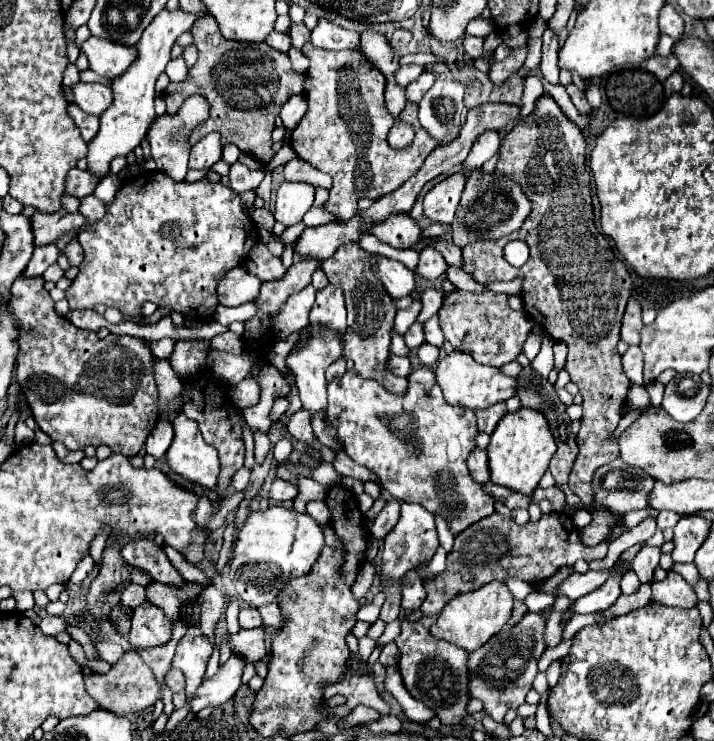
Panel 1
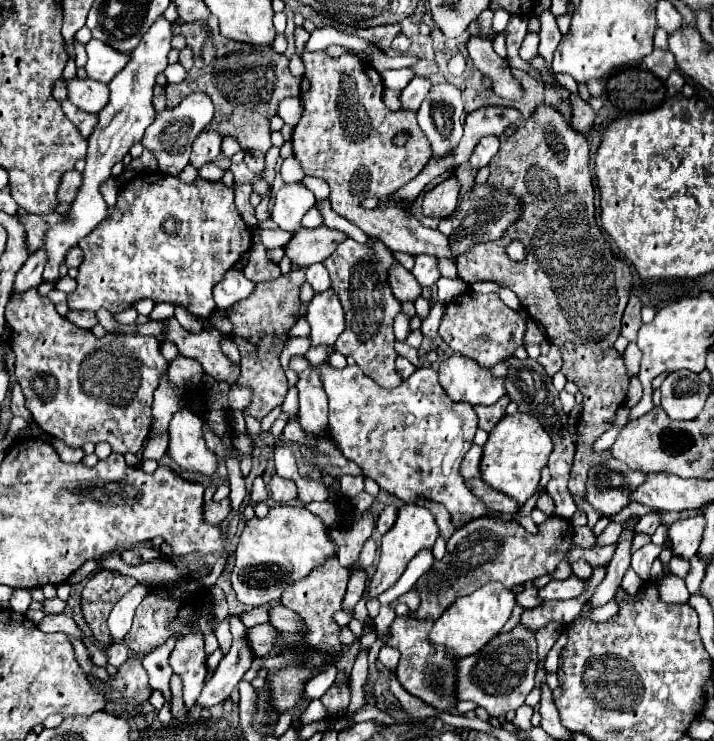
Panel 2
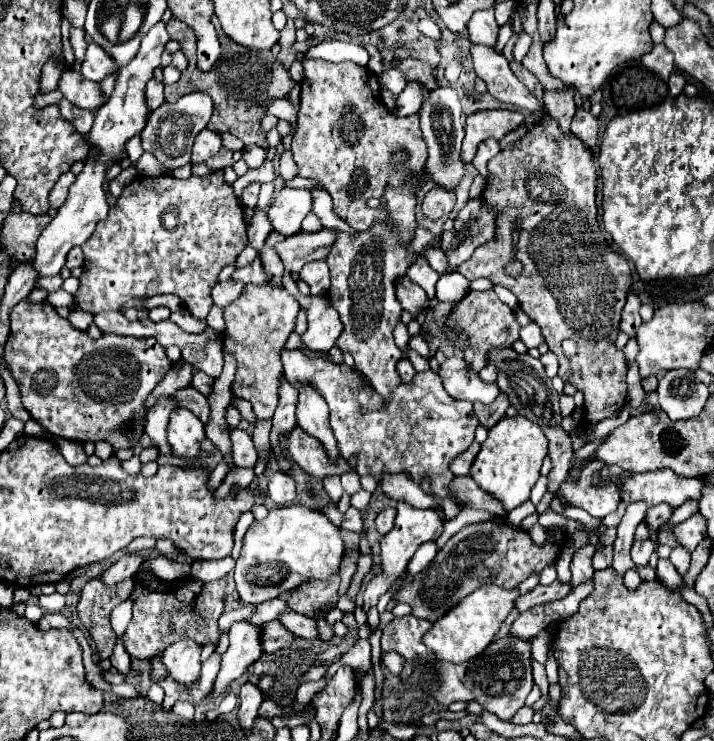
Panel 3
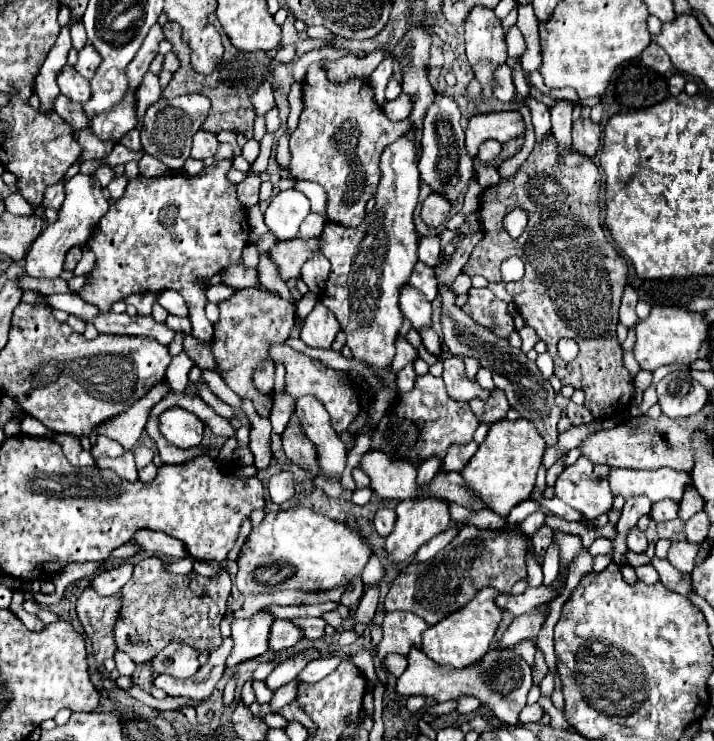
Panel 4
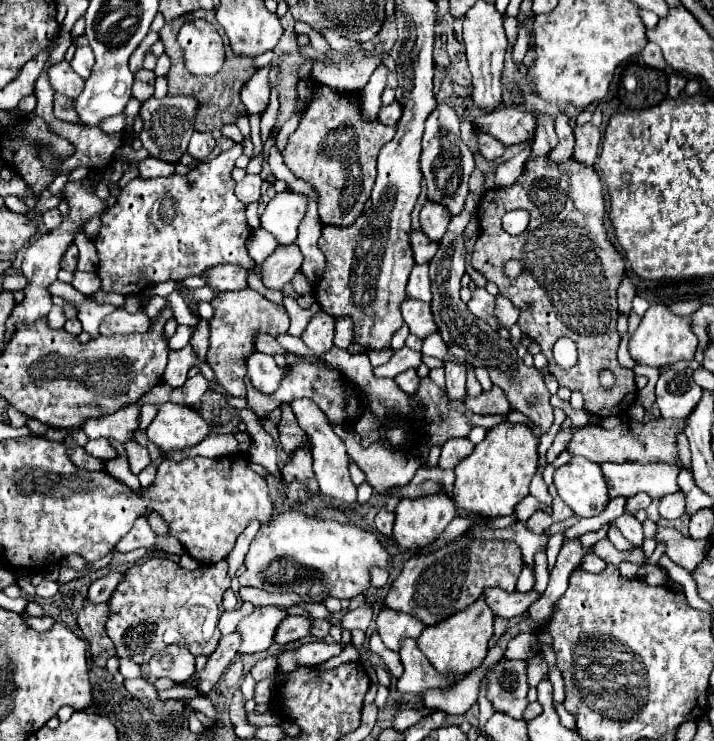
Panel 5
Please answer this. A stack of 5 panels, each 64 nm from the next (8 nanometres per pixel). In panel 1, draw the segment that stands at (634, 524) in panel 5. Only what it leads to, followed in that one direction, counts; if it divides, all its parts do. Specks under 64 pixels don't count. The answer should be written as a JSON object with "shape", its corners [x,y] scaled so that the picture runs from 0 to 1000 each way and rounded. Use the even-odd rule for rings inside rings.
{"shape":[[[902,737],[885,756],[885,769],[894,775],[896,785],[913,785],[913,772],[922,764],[924,753],[924,740],[916,737]]]}

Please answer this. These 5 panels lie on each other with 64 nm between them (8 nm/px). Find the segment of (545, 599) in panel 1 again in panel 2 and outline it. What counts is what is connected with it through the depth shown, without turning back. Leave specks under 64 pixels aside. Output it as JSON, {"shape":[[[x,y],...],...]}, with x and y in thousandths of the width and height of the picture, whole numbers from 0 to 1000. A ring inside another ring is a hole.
{"shape":[[[745,784],[734,788],[734,796],[723,804],[723,810],[735,822],[749,821],[759,814],[759,811],[754,810],[752,794]]]}

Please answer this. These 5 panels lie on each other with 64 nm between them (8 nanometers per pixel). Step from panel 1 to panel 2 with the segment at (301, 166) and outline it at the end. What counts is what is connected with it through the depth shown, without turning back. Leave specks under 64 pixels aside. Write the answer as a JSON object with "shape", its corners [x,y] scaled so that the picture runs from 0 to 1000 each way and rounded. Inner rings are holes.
{"shape":[[[401,213],[398,219],[395,219],[395,224],[392,224],[392,235],[395,235],[395,243],[398,246],[420,246],[429,235],[423,232],[423,227],[420,227],[420,221],[417,221],[417,216],[415,213]]]}

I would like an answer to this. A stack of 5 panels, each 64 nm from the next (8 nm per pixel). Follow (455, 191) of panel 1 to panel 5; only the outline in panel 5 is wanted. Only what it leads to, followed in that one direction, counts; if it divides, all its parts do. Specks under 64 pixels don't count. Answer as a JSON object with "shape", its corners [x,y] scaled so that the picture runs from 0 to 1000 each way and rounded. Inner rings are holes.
{"shape":[[[597,273],[588,283],[588,308],[605,327],[616,327],[622,321],[622,313],[627,313],[630,294],[633,289],[622,278]]]}

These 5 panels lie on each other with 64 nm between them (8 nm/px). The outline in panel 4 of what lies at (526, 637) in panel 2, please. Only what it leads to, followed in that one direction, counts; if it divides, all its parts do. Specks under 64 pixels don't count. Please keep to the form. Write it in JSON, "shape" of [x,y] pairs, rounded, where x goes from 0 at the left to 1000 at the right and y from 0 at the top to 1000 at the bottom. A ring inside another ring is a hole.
{"shape":[[[583,872],[574,874],[569,891],[571,891],[571,901],[557,915],[557,923],[555,923],[557,937],[569,937],[569,939],[588,937],[588,939],[611,942],[616,947],[639,945],[644,937],[658,937],[658,939],[667,939],[675,950],[683,950],[692,966],[711,977],[725,974],[725,964],[737,953],[737,937],[745,926],[742,899],[728,885],[717,883],[714,874],[703,877],[700,883],[692,880],[689,874],[672,893],[647,904],[639,904],[633,899],[613,899]]]}

